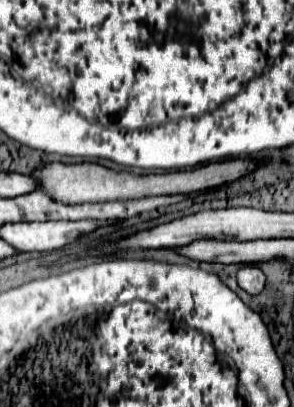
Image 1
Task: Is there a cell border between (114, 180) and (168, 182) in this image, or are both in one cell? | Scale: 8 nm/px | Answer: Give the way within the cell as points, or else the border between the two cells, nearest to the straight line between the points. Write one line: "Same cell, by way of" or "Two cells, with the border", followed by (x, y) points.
Same cell, by way of (141, 185)

